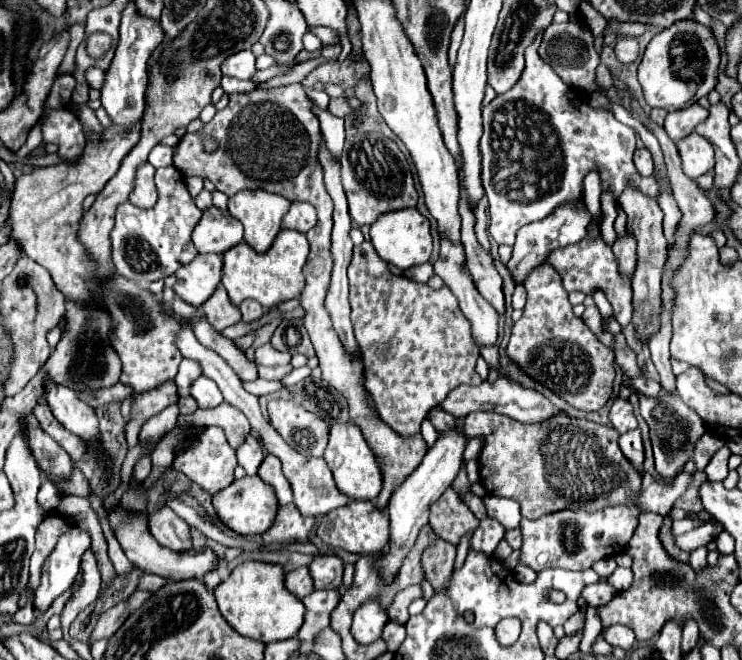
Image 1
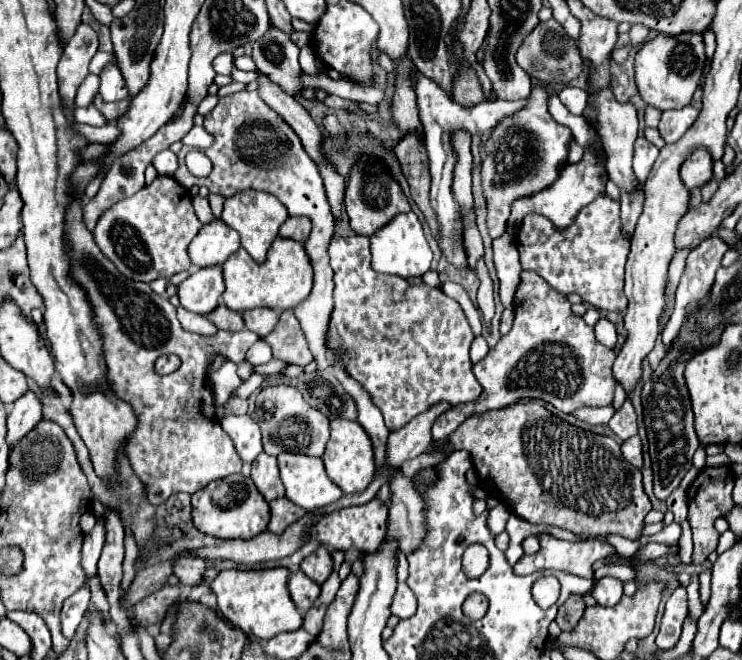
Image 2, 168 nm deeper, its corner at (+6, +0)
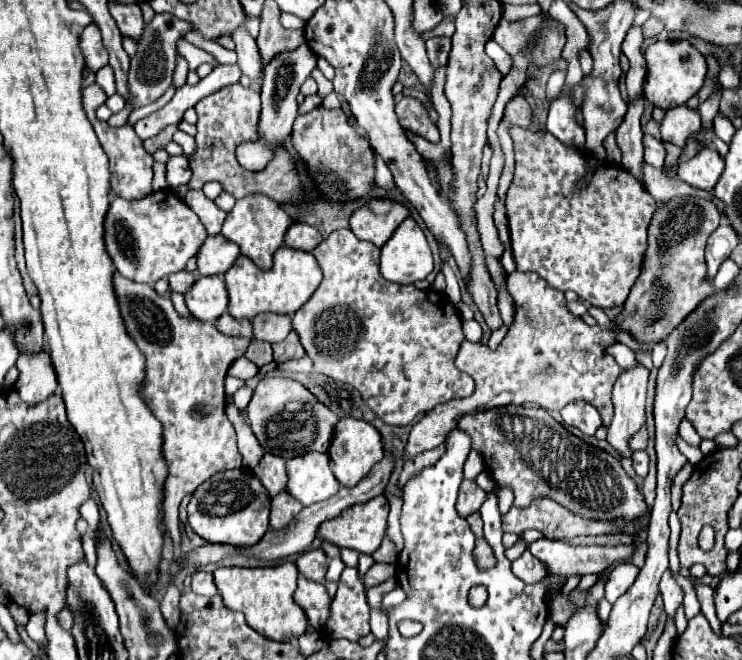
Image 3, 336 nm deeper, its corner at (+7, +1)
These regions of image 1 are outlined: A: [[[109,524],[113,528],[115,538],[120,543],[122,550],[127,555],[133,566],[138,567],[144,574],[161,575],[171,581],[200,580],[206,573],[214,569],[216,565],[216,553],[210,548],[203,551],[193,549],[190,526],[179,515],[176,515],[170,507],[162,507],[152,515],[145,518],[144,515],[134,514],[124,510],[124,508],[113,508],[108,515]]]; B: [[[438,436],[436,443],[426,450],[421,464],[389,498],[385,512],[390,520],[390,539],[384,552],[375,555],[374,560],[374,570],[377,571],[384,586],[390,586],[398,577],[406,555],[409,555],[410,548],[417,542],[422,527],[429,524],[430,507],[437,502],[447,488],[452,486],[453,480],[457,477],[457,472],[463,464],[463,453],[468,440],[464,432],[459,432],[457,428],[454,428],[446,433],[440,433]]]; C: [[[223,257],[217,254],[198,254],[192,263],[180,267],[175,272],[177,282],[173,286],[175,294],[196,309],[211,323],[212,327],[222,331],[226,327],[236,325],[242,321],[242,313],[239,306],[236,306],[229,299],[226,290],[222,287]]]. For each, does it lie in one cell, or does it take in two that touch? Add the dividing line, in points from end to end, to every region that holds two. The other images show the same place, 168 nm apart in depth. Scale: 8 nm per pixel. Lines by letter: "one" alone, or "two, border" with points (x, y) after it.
A: two, border (148, 518), (148, 531), (163, 546), (175, 551), (193, 550)
B: one
C: two, border (220, 283), (201, 305), (200, 309)

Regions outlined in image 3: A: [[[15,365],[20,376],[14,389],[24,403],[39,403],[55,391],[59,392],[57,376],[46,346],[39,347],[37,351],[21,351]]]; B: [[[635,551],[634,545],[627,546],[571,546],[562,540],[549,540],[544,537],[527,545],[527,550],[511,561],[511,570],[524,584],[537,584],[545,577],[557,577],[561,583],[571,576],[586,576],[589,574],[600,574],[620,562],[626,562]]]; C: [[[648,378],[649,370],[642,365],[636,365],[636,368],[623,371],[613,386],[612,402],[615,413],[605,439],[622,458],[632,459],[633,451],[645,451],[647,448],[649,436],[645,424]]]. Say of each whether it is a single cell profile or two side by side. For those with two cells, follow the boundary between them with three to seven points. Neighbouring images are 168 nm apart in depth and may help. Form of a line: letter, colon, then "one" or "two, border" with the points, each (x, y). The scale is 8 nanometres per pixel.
A: one
B: two, border (527, 548), (544, 568), (545, 576)
C: two, border (644, 427), (628, 441), (633, 450)

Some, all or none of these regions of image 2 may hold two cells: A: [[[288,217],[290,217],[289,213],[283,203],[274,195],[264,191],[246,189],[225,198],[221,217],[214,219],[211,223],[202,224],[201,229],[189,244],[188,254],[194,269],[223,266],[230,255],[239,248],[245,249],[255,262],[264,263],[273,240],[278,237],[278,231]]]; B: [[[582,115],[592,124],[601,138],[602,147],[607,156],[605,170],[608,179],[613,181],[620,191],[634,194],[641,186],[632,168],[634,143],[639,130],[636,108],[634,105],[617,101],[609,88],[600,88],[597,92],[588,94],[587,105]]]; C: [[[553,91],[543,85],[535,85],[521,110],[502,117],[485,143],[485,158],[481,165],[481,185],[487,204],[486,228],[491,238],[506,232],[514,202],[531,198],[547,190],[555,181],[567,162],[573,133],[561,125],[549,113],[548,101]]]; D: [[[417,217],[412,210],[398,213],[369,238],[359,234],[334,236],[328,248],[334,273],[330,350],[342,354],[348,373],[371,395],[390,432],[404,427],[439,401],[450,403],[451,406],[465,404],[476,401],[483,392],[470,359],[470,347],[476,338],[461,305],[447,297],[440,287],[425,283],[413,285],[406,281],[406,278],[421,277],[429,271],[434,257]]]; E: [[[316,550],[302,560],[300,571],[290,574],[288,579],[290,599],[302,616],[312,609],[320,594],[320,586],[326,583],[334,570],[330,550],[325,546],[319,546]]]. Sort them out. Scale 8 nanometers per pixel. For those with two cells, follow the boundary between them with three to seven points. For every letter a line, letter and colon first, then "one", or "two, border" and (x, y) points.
A: two, border (220, 217), (239, 235), (240, 247)
B: one
C: one
D: two, border (369, 238), (370, 266), (376, 272), (396, 274), (405, 279)
E: two, border (300, 570), (310, 578), (320, 585)

